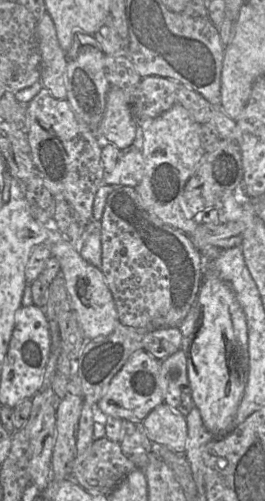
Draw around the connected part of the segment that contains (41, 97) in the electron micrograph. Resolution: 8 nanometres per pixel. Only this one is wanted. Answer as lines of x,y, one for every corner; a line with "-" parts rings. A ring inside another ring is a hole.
43,87
26,105
27,140
34,166
54,199
65,199
78,215
78,222
93,220
93,202
103,183
104,167
96,130
74,114
67,99
56,99

